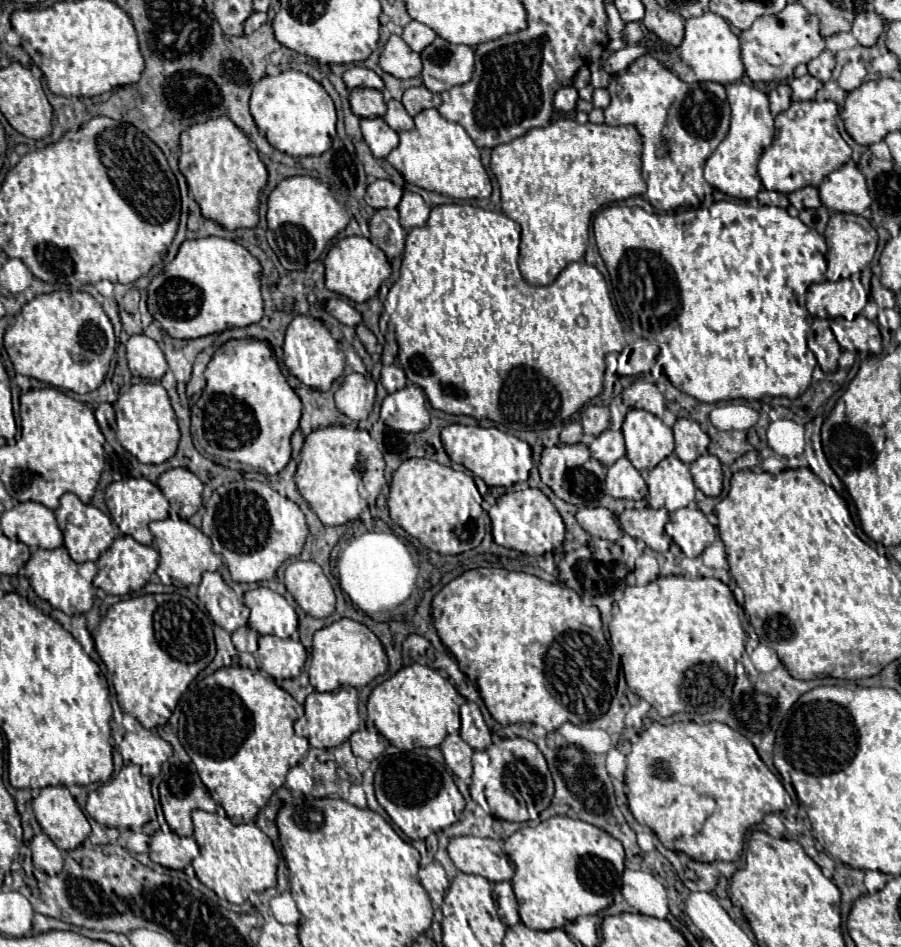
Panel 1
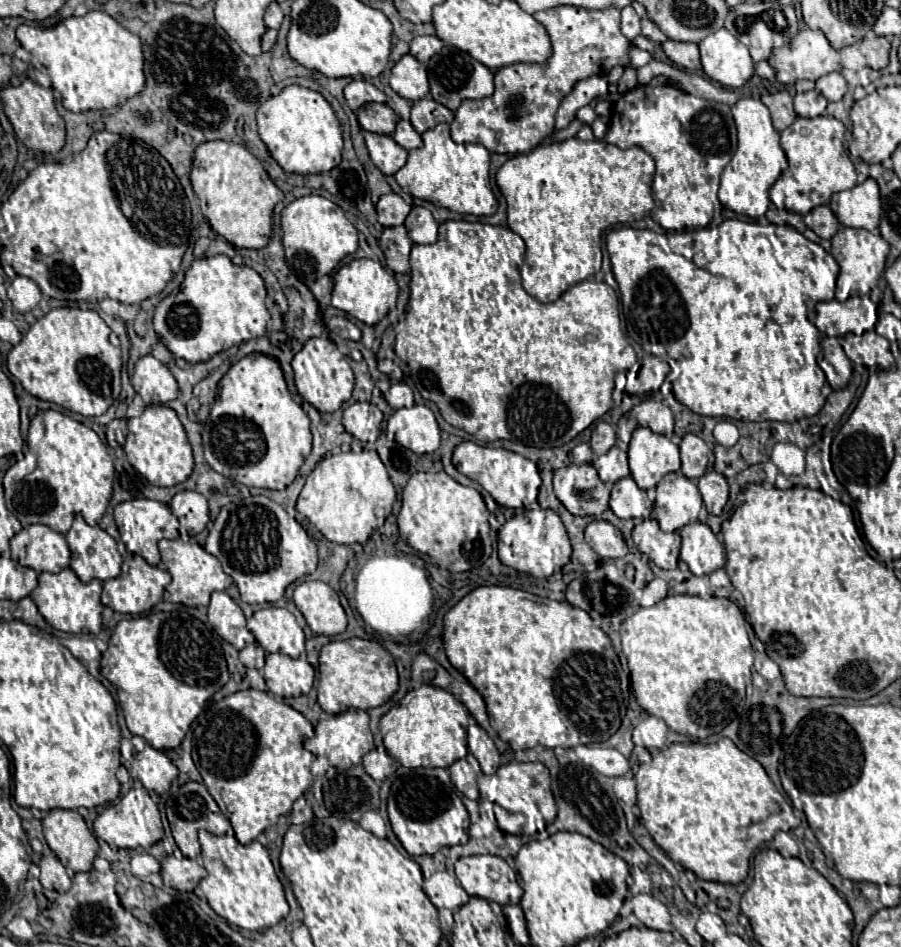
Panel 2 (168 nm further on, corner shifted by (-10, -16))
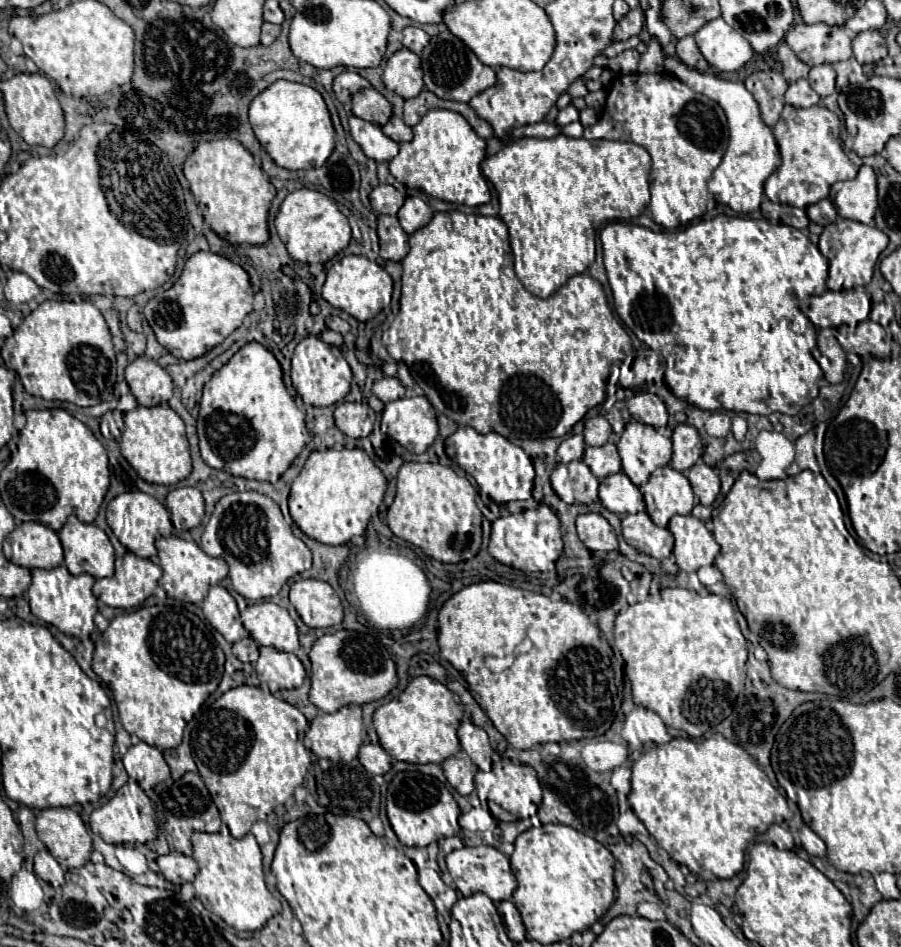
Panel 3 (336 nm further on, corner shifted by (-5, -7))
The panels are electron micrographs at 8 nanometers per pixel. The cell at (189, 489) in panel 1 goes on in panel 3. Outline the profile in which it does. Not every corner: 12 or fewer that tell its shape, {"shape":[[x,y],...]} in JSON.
{"shape":[[181,487],[167,495],[167,509],[193,529],[205,515],[199,489]]}

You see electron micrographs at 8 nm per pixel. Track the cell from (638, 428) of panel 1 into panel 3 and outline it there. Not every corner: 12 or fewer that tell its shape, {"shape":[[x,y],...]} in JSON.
{"shape":[[639,421],[617,449],[637,487],[671,461],[671,439]]}

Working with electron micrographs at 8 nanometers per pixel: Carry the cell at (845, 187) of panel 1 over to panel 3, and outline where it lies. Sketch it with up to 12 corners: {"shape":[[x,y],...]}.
{"shape":[[875,171],[831,187],[841,217],[867,225],[877,209]]}

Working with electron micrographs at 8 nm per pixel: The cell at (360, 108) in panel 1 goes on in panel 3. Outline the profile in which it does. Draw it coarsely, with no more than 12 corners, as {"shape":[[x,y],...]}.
{"shape":[[373,87],[353,95],[353,113],[383,127],[391,103]]}

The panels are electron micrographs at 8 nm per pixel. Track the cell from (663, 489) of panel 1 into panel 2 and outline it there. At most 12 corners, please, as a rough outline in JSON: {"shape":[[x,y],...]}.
{"shape":[[682,472],[656,486],[652,516],[664,532],[696,522],[696,482]]}

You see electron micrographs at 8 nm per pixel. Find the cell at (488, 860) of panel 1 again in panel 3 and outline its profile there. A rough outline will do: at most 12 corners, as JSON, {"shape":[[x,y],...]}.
{"shape":[[463,847],[447,871],[463,897],[511,899],[517,879],[495,847]]}

